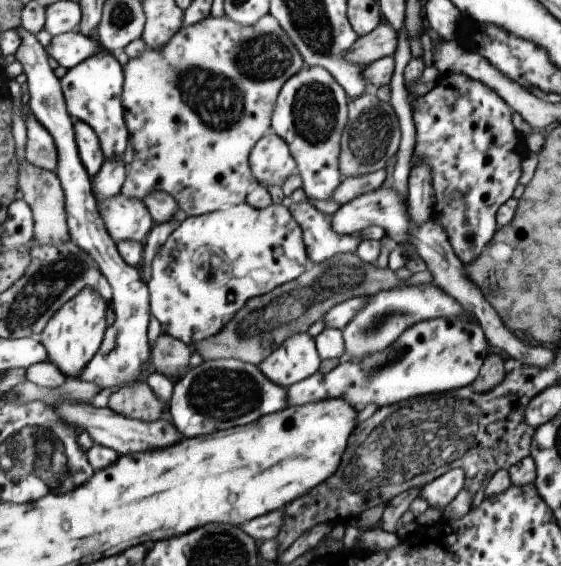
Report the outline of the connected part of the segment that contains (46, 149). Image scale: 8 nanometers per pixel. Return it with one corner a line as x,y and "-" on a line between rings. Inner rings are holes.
24,88
20,97
22,119
26,128
24,160
31,166
53,173
57,166
57,150
55,150
55,144
53,144
49,132
31,114
31,110
28,108
28,98
28,92

